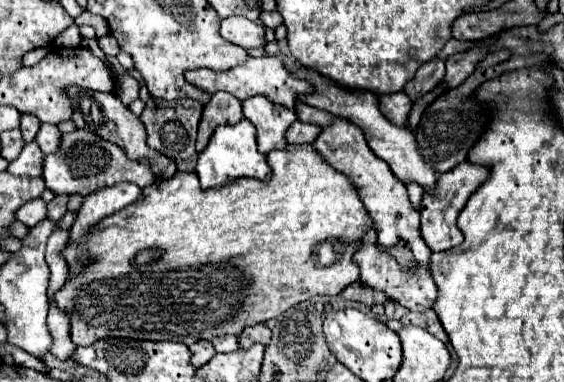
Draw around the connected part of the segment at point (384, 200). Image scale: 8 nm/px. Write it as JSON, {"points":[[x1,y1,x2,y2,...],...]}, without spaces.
{"points":[[335,117,327,127,321,127,321,133,313,145,327,163,351,177,351,181,359,187,365,209,369,211,377,227,377,243,383,247,393,247,399,241,405,241,407,247,413,251,413,257,427,267,431,249,423,243,419,233,419,211,411,207,405,185,401,185,401,181,391,173,389,165,371,153,363,131,355,123,345,121,343,117]]}

